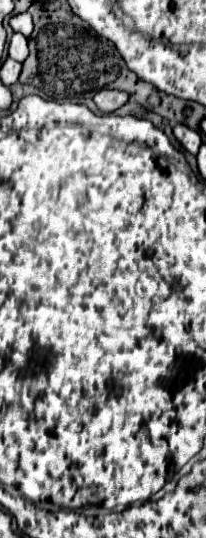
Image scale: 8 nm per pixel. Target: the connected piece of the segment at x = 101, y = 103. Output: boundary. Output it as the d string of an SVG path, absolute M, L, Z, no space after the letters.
M100 90L96 96L94 96L94 102L98 106L98 110L102 112L116 112L120 106L124 106L126 102L130 100L130 94L122 92L122 90Z

